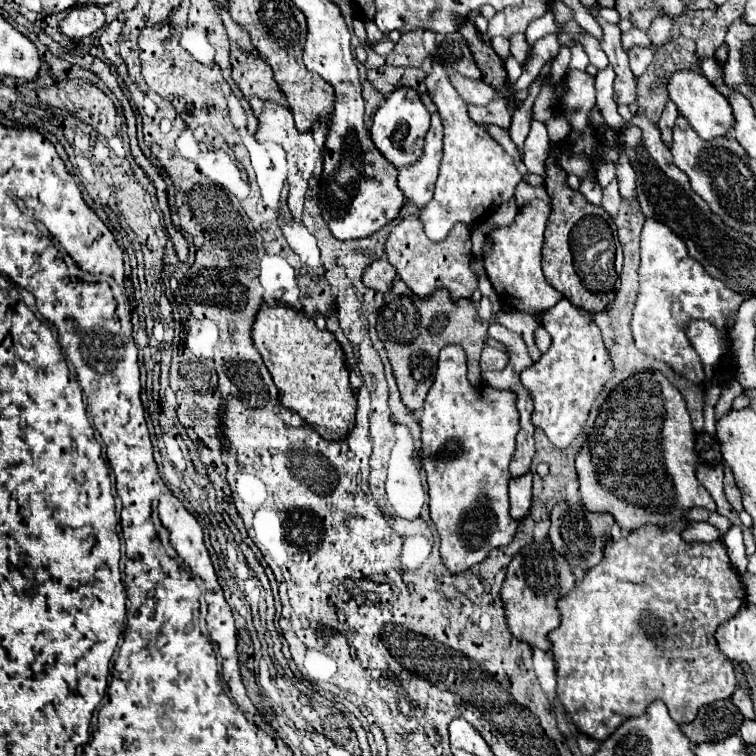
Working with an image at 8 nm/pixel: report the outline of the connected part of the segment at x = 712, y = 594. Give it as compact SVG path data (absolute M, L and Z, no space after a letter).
M654 524L636 528L628 534L624 534L620 540L608 540L606 548L604 548L604 558L600 560L600 564L596 564L594 568L590 568L584 576L584 580L580 584L576 584L574 590L570 590L566 596L562 596L558 600L558 610L562 614L562 624L550 632L550 640L552 640L552 652L554 652L554 660L556 660L556 670L558 670L558 700L562 702L562 706L566 708L570 720L574 722L578 732L584 732L590 738L596 740L606 740L628 716L638 716L640 712L644 712L644 708L660 698L664 700L664 704L668 706L668 712L672 716L674 722L678 724L686 724L692 722L696 718L696 712L700 706L704 704L712 704L716 700L724 700L730 698L730 694L736 688L736 676L734 676L734 668L732 662L716 648L716 640L714 640L714 632L718 628L718 624L730 620L732 616L736 616L736 612L740 610L740 606L744 604L744 586L740 582L738 572L732 568L728 552L726 552L726 544L722 540L714 540L714 542L686 542L680 532L676 530L666 530Z

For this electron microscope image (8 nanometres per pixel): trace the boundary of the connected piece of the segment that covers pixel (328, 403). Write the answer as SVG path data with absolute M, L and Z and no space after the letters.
M264 304L260 308L260 312L256 314L252 338L254 338L254 346L258 348L260 356L266 362L268 370L272 372L282 406L286 406L292 412L298 412L310 428L320 432L320 436L324 440L336 440L336 442L344 440L356 424L356 396L354 396L354 390L348 380L348 366L344 360L342 346L336 342L334 334L330 334L328 330L320 330L310 316L306 316L294 308L286 308L282 304L276 308L270 308L268 304Z

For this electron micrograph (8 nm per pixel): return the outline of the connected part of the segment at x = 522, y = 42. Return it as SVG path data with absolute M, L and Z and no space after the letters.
M516 34L516 36L510 38L510 52L512 52L512 56L514 56L520 64L524 64L524 60L526 60L526 56L528 56L528 52L530 52L530 46L528 46L524 34Z

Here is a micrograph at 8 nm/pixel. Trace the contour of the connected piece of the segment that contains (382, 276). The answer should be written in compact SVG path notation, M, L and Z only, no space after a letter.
M374 260L362 276L364 284L368 288L374 288L376 292L386 292L388 288L392 288L394 278L396 278L396 268L388 260Z

